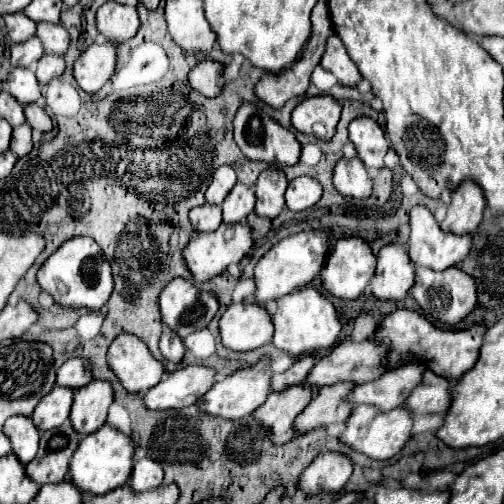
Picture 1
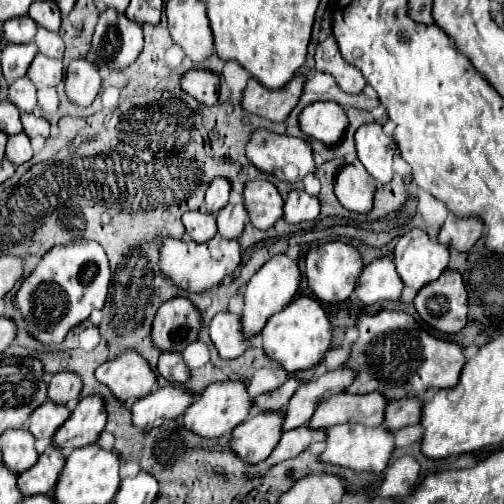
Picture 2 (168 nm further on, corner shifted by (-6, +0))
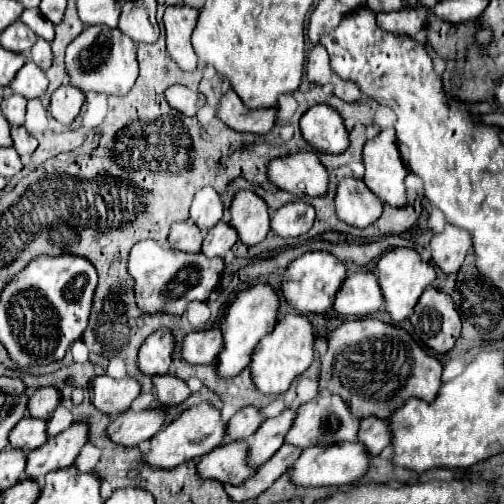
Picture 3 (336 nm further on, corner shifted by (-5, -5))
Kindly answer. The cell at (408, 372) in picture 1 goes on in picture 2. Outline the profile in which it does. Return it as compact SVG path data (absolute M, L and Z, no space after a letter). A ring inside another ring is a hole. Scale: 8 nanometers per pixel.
M340 392L318 404L316 412L308 420L308 428L328 430L344 422L380 426L382 408L386 408L386 400L382 400L382 396L358 396Z

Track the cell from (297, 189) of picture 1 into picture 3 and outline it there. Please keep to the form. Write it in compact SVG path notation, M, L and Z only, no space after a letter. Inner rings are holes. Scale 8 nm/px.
M291 201L275 211L271 229L279 237L299 237L315 223L315 209L305 201Z

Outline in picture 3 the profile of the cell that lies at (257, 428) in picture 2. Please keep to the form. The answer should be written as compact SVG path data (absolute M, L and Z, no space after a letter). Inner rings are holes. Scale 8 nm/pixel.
M233 441L219 445L205 457L201 457L197 471L203 479L219 479L223 483L241 485L253 473L257 473L257 467L249 465L249 443L247 441Z

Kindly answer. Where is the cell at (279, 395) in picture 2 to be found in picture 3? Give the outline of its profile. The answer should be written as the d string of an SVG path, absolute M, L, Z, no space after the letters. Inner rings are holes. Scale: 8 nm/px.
M249 405L245 409L239 409L233 419L229 421L227 425L227 431L229 431L229 439L231 441L239 441L239 439L249 439L257 429L259 425L263 423L263 411Z

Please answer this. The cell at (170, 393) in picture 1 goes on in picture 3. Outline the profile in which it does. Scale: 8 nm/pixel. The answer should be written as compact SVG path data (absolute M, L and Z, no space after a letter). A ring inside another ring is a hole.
M127 409L125 413L117 415L107 433L109 439L123 447L139 445L147 439L151 439L163 425L167 423L167 411L165 409L145 409L145 411L133 411Z

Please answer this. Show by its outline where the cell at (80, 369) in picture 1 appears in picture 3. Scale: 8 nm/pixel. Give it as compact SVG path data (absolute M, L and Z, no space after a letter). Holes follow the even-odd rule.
M41 387L29 397L29 415L49 419L55 407L61 403L61 393L55 387Z

